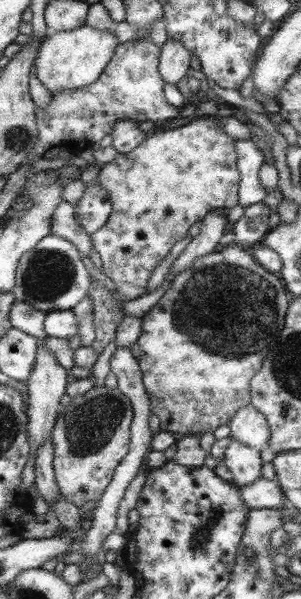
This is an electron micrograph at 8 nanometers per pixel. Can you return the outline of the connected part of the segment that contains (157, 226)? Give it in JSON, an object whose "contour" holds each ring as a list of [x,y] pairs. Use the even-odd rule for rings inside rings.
{"contour":[[[193,117],[187,125],[151,134],[146,140],[126,154],[117,153],[115,159],[100,168],[99,181],[109,192],[113,202],[110,221],[98,233],[91,236],[93,248],[102,260],[103,272],[108,276],[118,294],[124,296],[121,302],[114,299],[104,285],[92,283],[89,295],[95,302],[95,325],[97,337],[93,347],[100,353],[117,338],[117,328],[125,317],[122,302],[142,296],[148,288],[152,272],[172,252],[172,248],[188,237],[188,230],[215,209],[236,206],[241,189],[241,170],[238,166],[237,140],[221,125],[219,117]]]}

